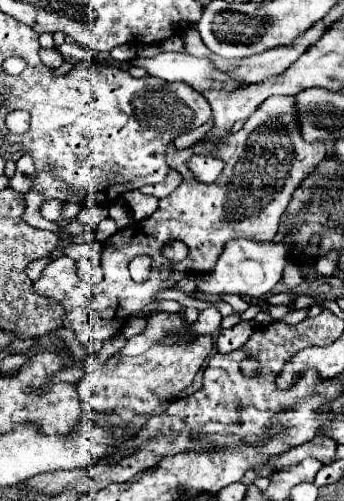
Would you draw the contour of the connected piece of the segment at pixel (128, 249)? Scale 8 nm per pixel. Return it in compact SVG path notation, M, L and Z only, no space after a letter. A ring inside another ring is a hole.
M269 97L267 101L263 101L263 105L245 121L243 129L239 129L237 133L225 137L223 141L219 141L221 145L193 145L189 149L177 151L173 145L167 147L167 165L169 169L175 169L177 173L181 173L183 181L181 185L175 189L175 193L167 195L165 199L161 199L161 207L147 219L133 223L125 229L119 229L115 235L111 235L107 241L103 242L103 253L101 253L101 269L103 269L103 281L101 283L85 283L83 279L79 279L77 275L77 267L75 261L69 257L57 257L53 259L41 273L41 277L37 281L33 281L33 291L49 297L53 301L57 301L59 305L63 305L65 309L65 319L63 319L63 327L73 329L73 333L77 335L77 339L83 343L83 347L91 349L91 345L95 341L109 341L117 335L117 329L123 329L123 319L127 317L149 317L147 313L141 313L143 307L151 301L155 301L155 295L159 293L159 289L171 289L175 287L181 277L185 277L187 273L211 273L211 269L215 267L215 261L219 259L219 253L223 251L223 245L227 245L227 241L239 239L239 237L251 237L253 241L273 241L277 227L279 227L279 219L285 213L293 191L297 189L297 185L307 177L307 173L311 173L315 169L315 165L327 155L325 145L323 143L305 143L301 139L299 133L299 123L297 123L297 111L295 111L295 97ZM193 153L211 153L217 155L225 161L225 169L221 171L219 179L211 185L199 183L191 171L187 169L187 161L191 159ZM171 241L183 241L189 249L189 255L185 261L173 263L173 275L169 281L161 281L159 279L159 267L163 265L163 255L161 249L171 243ZM137 255L149 255L153 259L151 263L151 277L143 283L136 283L129 277L129 261Z

